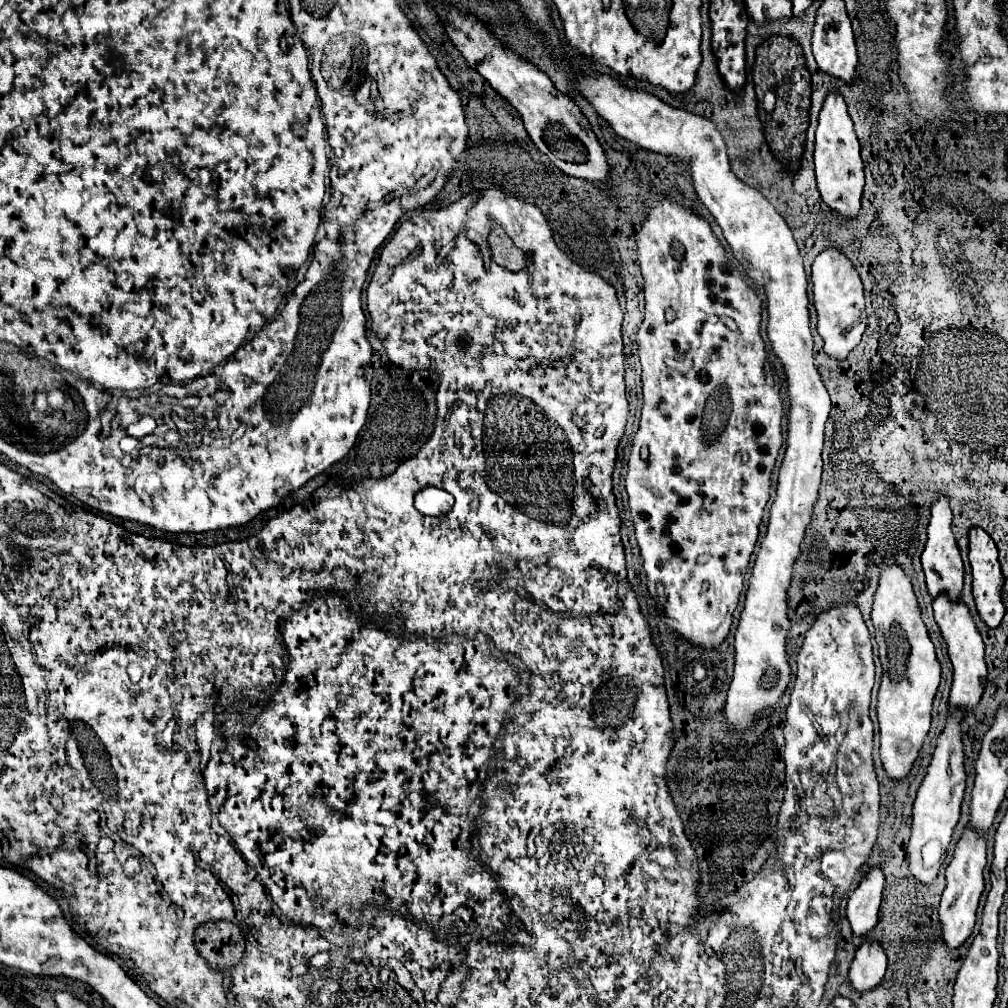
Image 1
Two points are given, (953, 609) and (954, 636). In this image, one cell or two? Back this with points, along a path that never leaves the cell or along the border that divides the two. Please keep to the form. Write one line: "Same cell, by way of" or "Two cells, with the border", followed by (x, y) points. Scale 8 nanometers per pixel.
Same cell, by way of (958, 622)

